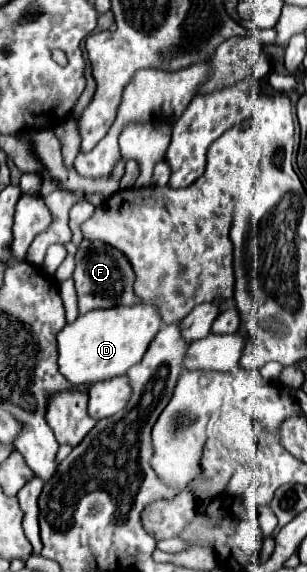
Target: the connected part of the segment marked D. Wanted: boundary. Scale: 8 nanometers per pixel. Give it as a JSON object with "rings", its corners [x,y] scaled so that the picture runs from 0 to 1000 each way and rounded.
{"rings":[[[453,528],[433,535],[375,535],[375,538],[322,538],[296,542],[277,552],[257,552],[238,566],[218,566],[186,584],[186,605],[192,605],[192,650],[231,668],[231,671],[303,671],[322,664],[349,664],[362,657],[407,654],[433,636],[446,636],[466,626],[466,615],[479,615],[485,598],[498,594],[505,580],[524,573],[524,552],[518,538],[498,528]]]}

